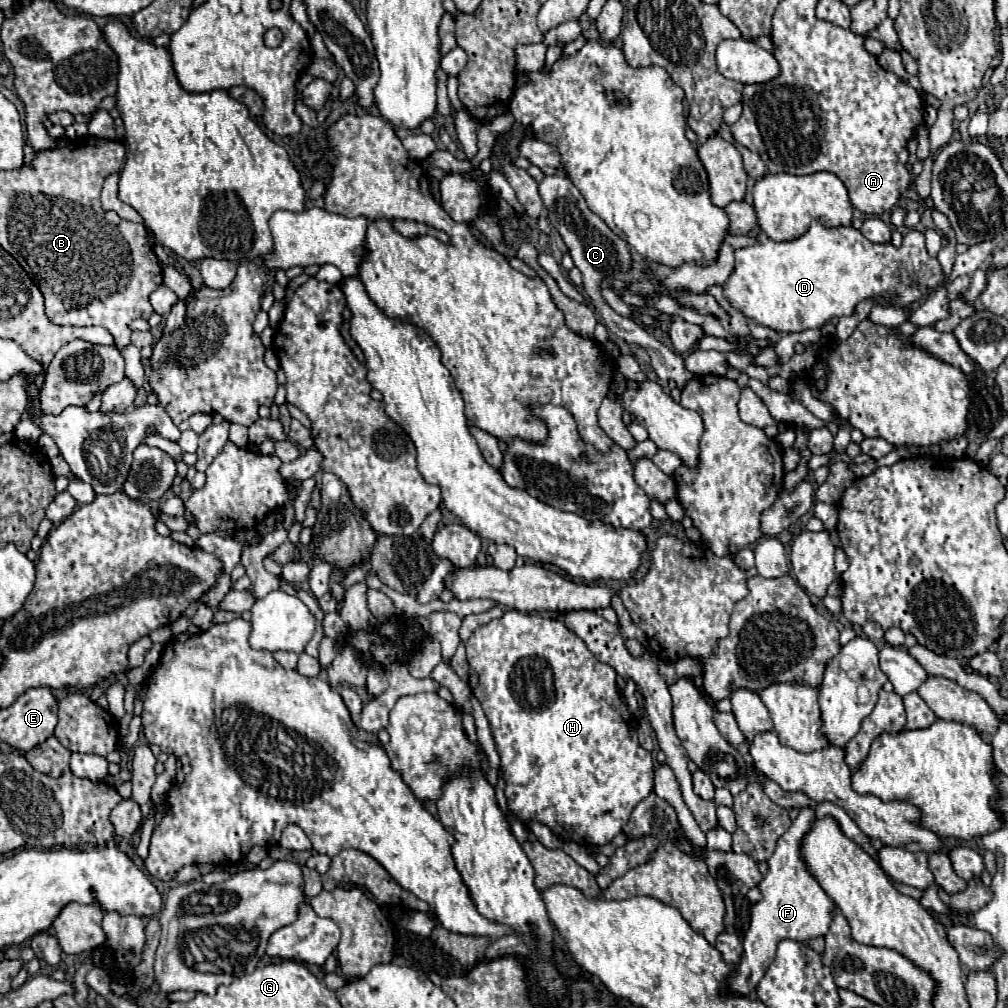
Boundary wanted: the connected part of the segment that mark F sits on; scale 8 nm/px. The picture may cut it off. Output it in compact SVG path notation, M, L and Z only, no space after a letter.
M801 809L799 817L791 823L789 831L777 841L777 849L773 857L767 861L769 871L759 883L763 899L751 907L751 927L743 937L741 961L725 977L727 991L731 995L747 997L757 987L763 973L767 971L767 965L773 961L775 947L779 941L791 939L791 941L807 943L815 937L823 937L831 925L831 913L835 905L823 893L823 889L811 877L811 873L805 869L799 857L799 843L813 819L815 819L813 809Z

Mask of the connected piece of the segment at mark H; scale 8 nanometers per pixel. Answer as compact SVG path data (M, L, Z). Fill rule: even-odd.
M509 609L505 611L501 619L493 619L487 625L481 625L479 629L475 629L465 647L467 647L467 663L469 663L469 687L489 719L495 747L501 757L501 771L505 779L505 797L507 797L509 815L521 823L539 821L547 825L563 841L573 841L583 847L593 847L593 845L599 847L599 845L611 843L613 837L621 833L623 827L627 825L635 805L653 791L653 759L651 759L651 753L647 753L637 741L637 733L633 731L635 729L633 717L629 715L627 705L615 685L615 677L617 677L615 669L605 663L599 663L593 657L593 653L587 649L587 645L563 623L555 621L549 615L521 613L515 609Z

